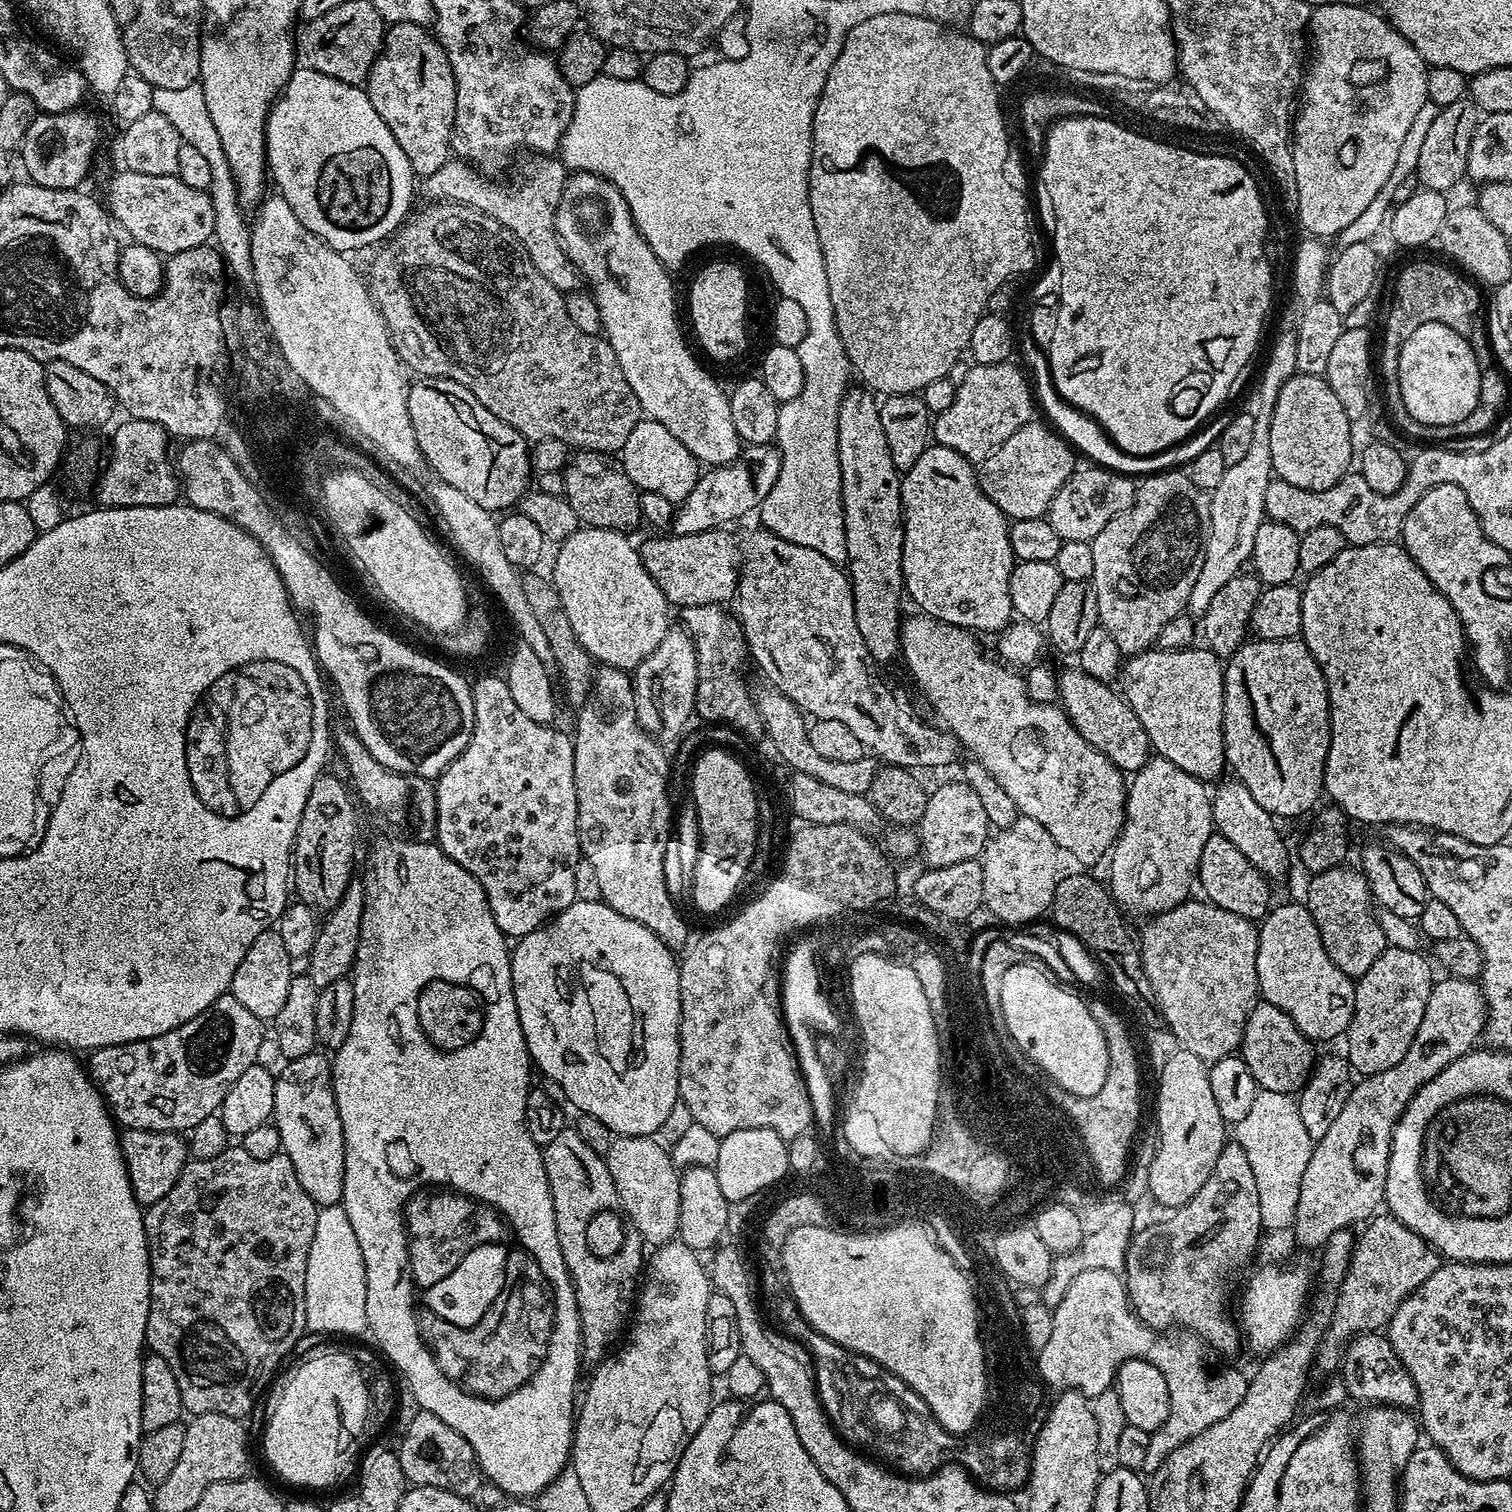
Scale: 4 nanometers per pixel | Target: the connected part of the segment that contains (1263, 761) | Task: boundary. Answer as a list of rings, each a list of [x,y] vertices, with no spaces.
[[[1249,639],[1243,646],[1227,657],[1224,664],[1224,758],[1229,769],[1234,771],[1235,779],[1242,781],[1246,790],[1254,797],[1254,802],[1262,806],[1273,818],[1280,816],[1304,816],[1308,811],[1321,803],[1324,792],[1324,771],[1326,770],[1326,758],[1330,750],[1330,738],[1332,737],[1332,723],[1330,722],[1330,702],[1328,701],[1328,687],[1326,678],[1310,650],[1305,646],[1303,639],[1295,640],[1261,640]]]

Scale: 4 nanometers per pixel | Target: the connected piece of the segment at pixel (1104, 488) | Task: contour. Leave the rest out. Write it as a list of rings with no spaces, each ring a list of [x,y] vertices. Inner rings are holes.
[[[1103,466],[1087,467],[1077,467],[1072,477],[1062,486],[1062,490],[1054,494],[1048,507],[1046,519],[1050,526],[1054,526],[1054,530],[1058,530],[1061,541],[1091,542],[1098,530],[1102,530],[1102,526],[1106,526],[1110,518],[1125,512],[1136,497],[1137,481],[1131,475],[1113,472]]]

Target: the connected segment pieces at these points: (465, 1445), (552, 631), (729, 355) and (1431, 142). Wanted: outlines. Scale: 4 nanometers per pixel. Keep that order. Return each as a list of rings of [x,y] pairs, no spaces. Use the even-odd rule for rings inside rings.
[[[418,1410],[410,1426],[399,1437],[398,1455],[404,1471],[405,1481],[409,1485],[422,1488],[437,1488],[450,1490],[459,1496],[475,1497],[482,1483],[480,1462],[476,1459],[474,1450],[458,1430],[446,1426],[442,1418],[434,1414]]]
[[[528,574],[528,575],[525,575],[523,579],[521,579],[522,590],[526,592],[526,599],[527,601],[530,602],[530,610],[534,610],[534,618],[538,618],[538,622],[542,626],[542,631],[543,633],[546,634],[546,642],[550,642],[550,654],[552,655],[552,664],[554,665],[554,668],[557,668],[557,670],[560,671],[560,680],[562,683],[564,683],[564,696],[566,699],[569,700],[570,703],[573,704],[573,706],[579,706],[585,703],[585,701],[589,699],[589,696],[592,690],[592,678],[594,675],[593,658],[591,654],[589,654],[588,651],[585,650],[585,648],[582,647],[582,645],[578,642],[578,638],[576,637],[576,635],[574,634],[574,630],[570,626],[570,618],[566,618],[566,610],[562,606],[562,598],[558,594],[558,590],[555,588],[555,586],[553,586],[551,579],[549,579],[547,575],[544,575],[544,576],[532,576],[532,575],[536,575],[536,574]]]
[[[716,260],[708,264],[692,280],[688,288],[688,316],[692,319],[692,332],[700,343],[699,351],[712,360],[736,360],[748,348],[748,280],[736,264]]]
[[[1463,98],[1439,109],[1434,123],[1423,140],[1419,153],[1415,176],[1421,189],[1429,188],[1435,192],[1451,193],[1451,188],[1461,179],[1465,179],[1470,158],[1470,138],[1474,138],[1474,130],[1482,119],[1471,99]]]

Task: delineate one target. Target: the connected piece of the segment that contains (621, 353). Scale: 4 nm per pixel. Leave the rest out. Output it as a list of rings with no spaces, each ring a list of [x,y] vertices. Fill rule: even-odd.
[[[573,171],[564,181],[564,192],[560,195],[554,209],[554,219],[556,221],[556,235],[560,237],[560,242],[564,245],[564,252],[570,258],[572,265],[576,267],[577,272],[580,273],[583,283],[589,284],[587,287],[590,289],[592,300],[596,303],[603,335],[618,358],[618,366],[622,366],[622,374],[626,374],[626,382],[630,382],[630,390],[634,390],[634,394],[638,398],[641,413],[649,420],[662,422],[662,426],[666,426],[666,430],[670,430],[670,434],[674,434],[674,438],[678,438],[678,442],[682,442],[682,446],[686,446],[686,450],[690,450],[690,454],[694,454],[694,458],[700,461],[701,465],[732,464],[735,461],[735,456],[737,459],[741,455],[742,441],[736,433],[734,418],[730,418],[728,392],[725,389],[720,389],[719,382],[696,361],[697,353],[695,351],[692,353],[688,349],[688,344],[684,341],[683,334],[680,333],[680,320],[676,317],[676,292],[672,289],[671,278],[668,277],[671,276],[669,269],[664,267],[663,262],[654,254],[654,250],[650,250],[646,238],[642,238],[642,234],[630,214],[630,206],[626,206],[626,198],[622,198],[618,186],[611,184],[604,176],[595,176],[593,172]]]

